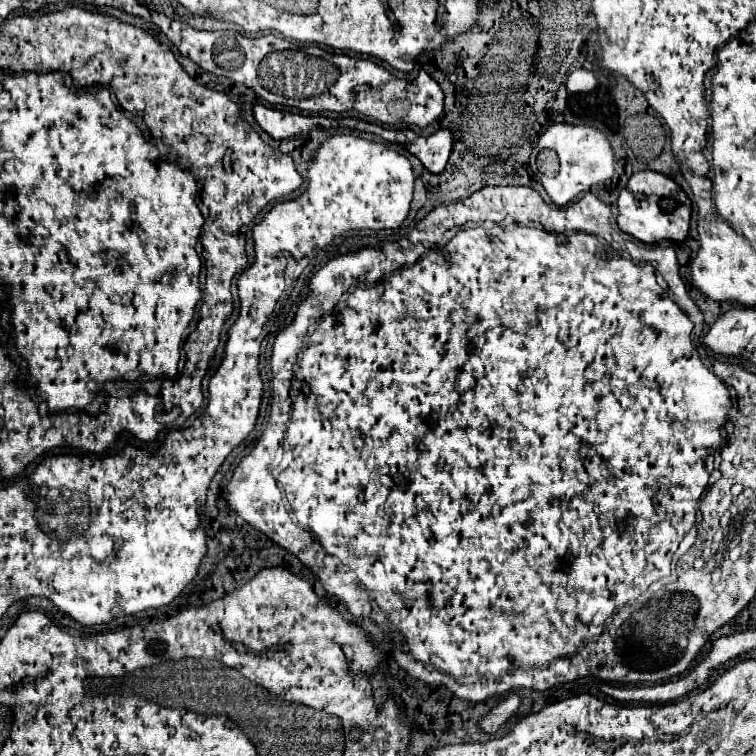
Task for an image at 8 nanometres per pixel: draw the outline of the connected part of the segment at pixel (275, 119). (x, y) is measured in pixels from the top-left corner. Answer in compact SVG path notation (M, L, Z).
M262 105L254 107L254 117L262 131L266 131L272 139L294 139L294 137L304 137L308 133L306 116L290 111L278 111L278 109L268 109Z

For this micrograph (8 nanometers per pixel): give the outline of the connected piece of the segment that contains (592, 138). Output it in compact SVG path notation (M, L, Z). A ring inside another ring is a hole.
M554 123L548 127L548 131L538 139L538 145L530 156L529 167L536 171L536 159L542 149L552 149L558 153L560 159L560 171L556 177L544 177L542 185L546 193L550 195L552 203L558 207L568 205L572 199L576 199L582 193L588 193L594 185L600 185L614 177L616 171L616 157L610 147L610 141L604 137L602 131L586 125L566 125L566 123Z

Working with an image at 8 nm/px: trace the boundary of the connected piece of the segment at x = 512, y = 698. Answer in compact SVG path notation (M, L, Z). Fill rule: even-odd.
M510 693L504 701L494 705L492 711L480 721L480 729L490 735L496 733L504 723L508 723L518 713L520 705L522 705L522 697L518 693Z

